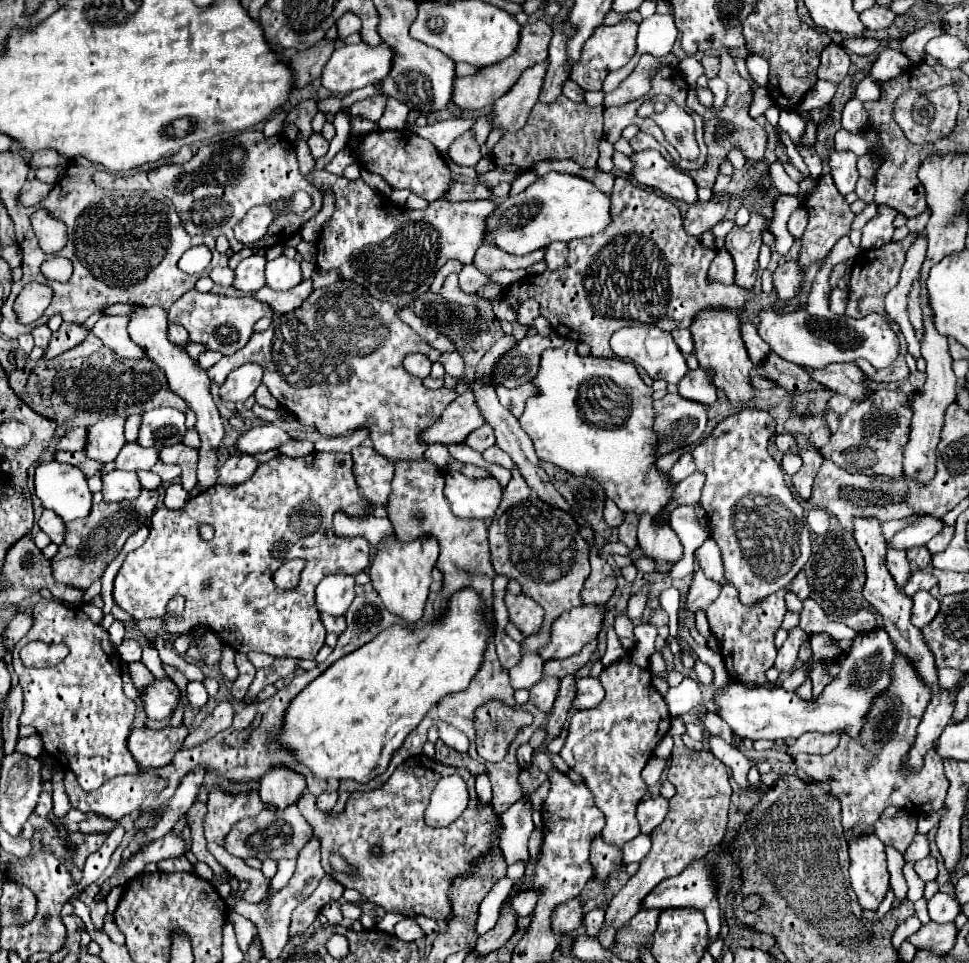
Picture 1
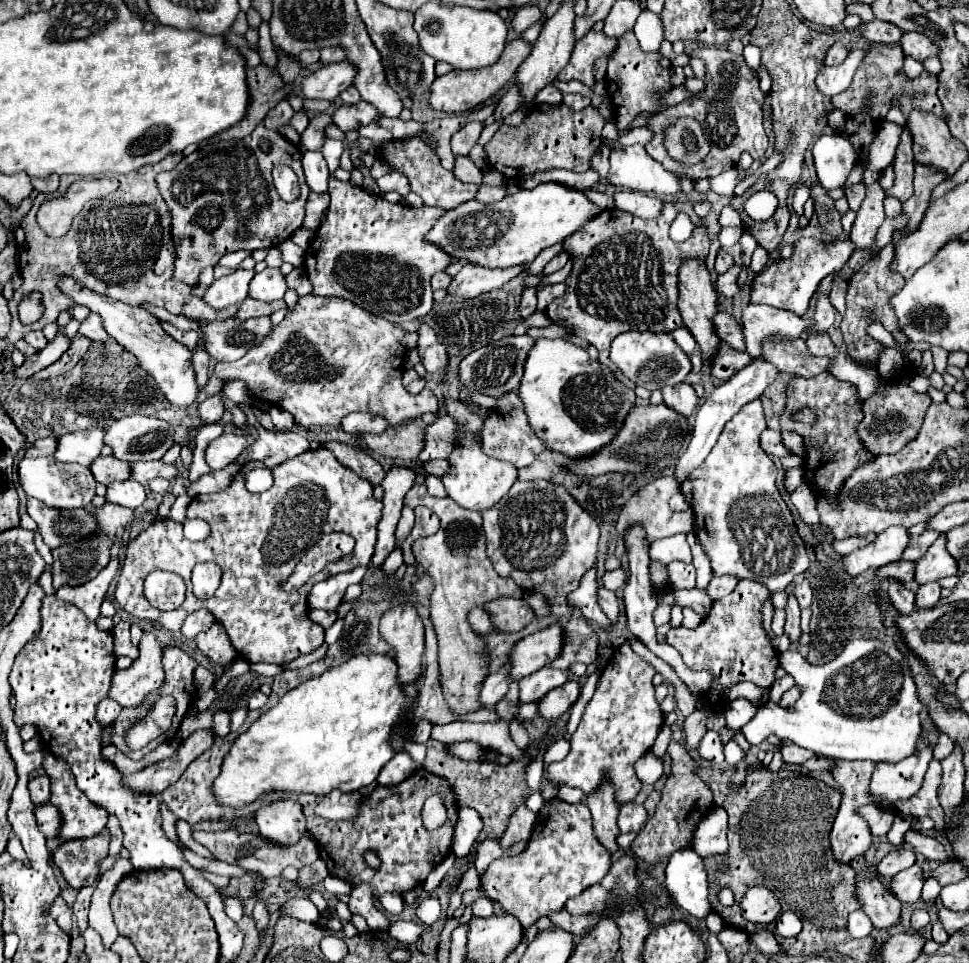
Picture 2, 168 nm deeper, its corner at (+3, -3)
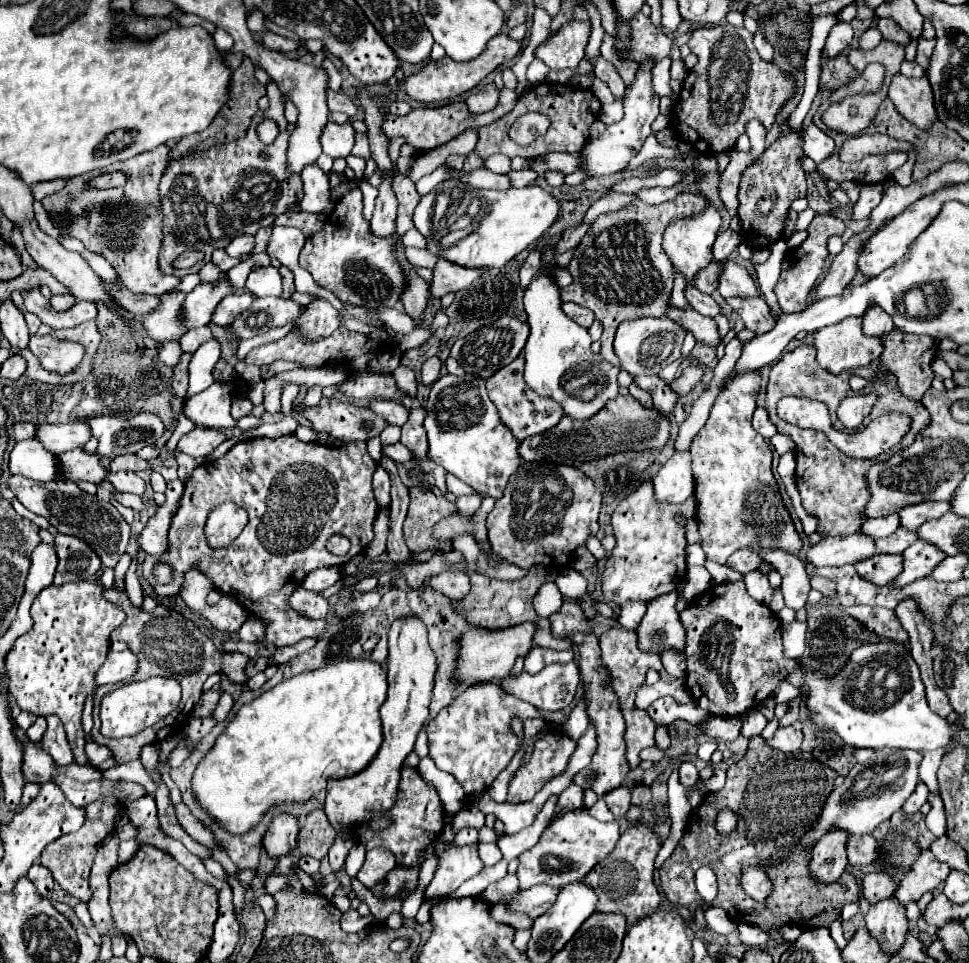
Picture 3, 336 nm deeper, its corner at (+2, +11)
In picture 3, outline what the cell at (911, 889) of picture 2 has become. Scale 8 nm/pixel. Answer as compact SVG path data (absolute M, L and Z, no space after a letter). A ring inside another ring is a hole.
M873 872L863 878L861 894L869 904L877 904L879 900L891 898L895 894L895 882L887 872Z

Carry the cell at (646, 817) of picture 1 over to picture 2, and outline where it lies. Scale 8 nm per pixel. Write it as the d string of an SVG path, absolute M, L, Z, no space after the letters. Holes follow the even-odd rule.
M626 804L620 808L620 816L618 816L618 828L620 832L640 832L642 826L646 826L648 822L648 812L642 804Z

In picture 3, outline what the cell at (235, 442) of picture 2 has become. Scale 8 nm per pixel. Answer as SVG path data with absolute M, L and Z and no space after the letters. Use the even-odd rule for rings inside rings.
M193 428L189 434L185 434L179 444L177 450L193 456L193 458L205 458L209 456L221 442L225 440L225 436L219 430L209 430L209 428Z

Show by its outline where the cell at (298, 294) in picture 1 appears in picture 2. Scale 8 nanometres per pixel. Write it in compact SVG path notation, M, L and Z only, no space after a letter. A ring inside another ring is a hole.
M246 298L240 308L238 308L238 318L246 320L246 318L254 318L254 316L270 316L272 312L276 310L282 310L282 308L288 308L284 300L274 300L274 302L260 302L260 300L254 300L254 298Z

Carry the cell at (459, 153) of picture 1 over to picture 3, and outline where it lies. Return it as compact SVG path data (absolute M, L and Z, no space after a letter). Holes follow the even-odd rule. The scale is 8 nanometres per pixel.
M491 82L487 86L483 86L479 92L471 94L467 98L467 106L473 114L481 114L481 112L489 112L497 106L497 100L499 100L499 90L497 86Z

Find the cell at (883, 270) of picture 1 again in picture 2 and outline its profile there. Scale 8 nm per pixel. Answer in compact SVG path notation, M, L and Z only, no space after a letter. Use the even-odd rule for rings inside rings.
M884 246L874 258L870 258L866 262L866 266L862 266L862 270L858 270L858 274L854 274L850 278L850 288L848 288L848 296L846 296L846 314L842 316L840 322L840 332L844 336L844 342L848 346L848 354L866 364L866 366L878 366L880 354L886 350L886 346L878 340L874 340L868 334L868 326L874 322L880 322L890 334L894 332L902 332L902 328L898 326L896 314L890 310L890 298L902 290L904 286L904 278L894 274L890 270L890 262L894 262L894 246Z

